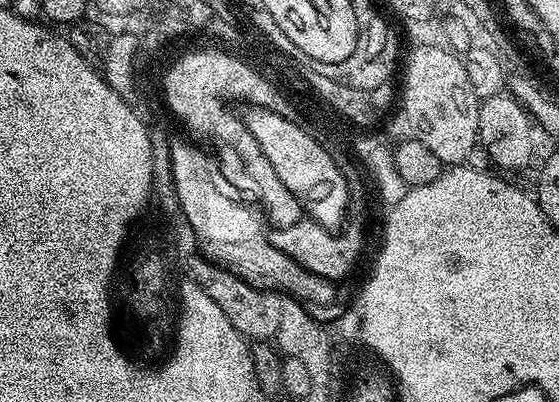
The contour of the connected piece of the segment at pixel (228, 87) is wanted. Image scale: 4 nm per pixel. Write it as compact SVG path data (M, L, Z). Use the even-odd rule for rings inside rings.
M218 52L190 54L170 72L162 96L170 107L171 114L179 120L179 125L218 138L214 151L222 166L222 173L239 193L251 192L255 196L253 199L257 207L274 228L294 226L298 220L303 219L304 209L301 202L290 193L288 186L284 186L284 182L280 182L276 170L272 170L272 162L264 158L260 142L256 142L256 138L252 138L247 130L245 119L239 113L237 116L226 105L226 96L239 96L240 99L247 100L245 103L250 106L267 108L273 112L286 109L282 100L258 76L254 76L254 72L250 72L249 68L243 67L237 60L219 55Z

